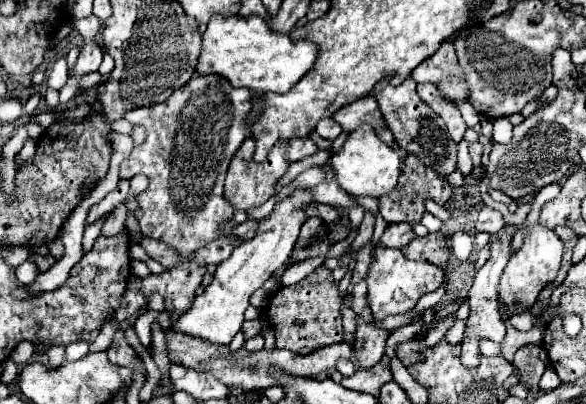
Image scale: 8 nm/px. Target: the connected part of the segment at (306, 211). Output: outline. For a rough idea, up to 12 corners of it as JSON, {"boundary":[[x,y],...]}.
{"boundary":[[306,187],[276,203],[174,331],[230,345],[250,295],[286,263],[310,217]]}

